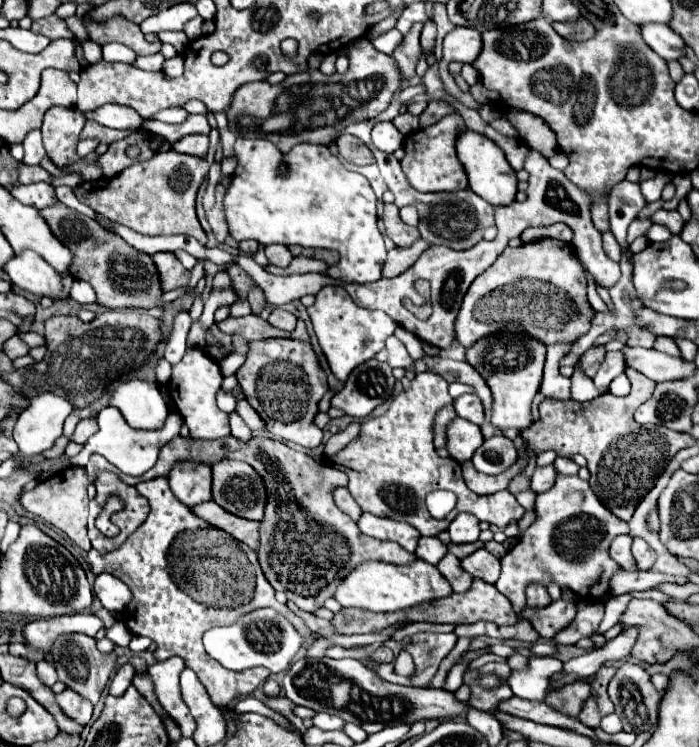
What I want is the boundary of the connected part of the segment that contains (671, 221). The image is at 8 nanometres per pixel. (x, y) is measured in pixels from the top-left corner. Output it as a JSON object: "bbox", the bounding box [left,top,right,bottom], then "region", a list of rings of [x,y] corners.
{"bbox":[651,211,683,235],"region":[[[655,211],[651,219],[657,225],[665,225],[671,231],[671,235],[679,235],[683,229],[683,219],[677,211]]]}

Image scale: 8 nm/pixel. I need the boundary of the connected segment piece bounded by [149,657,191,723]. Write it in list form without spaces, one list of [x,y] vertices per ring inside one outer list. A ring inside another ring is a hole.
[[[181,657],[157,661],[149,667],[149,677],[155,685],[157,701],[163,705],[163,709],[175,723],[183,723],[183,717],[191,717],[189,707],[181,699],[179,683],[180,674],[185,668]]]

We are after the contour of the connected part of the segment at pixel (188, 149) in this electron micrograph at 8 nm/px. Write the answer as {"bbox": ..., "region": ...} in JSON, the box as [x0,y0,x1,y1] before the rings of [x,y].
{"bbox":[173,135,209,157],"region":[[[187,135],[179,141],[175,141],[175,145],[173,145],[173,149],[177,153],[187,153],[187,155],[197,155],[197,157],[205,157],[207,147],[209,147],[207,135]]]}

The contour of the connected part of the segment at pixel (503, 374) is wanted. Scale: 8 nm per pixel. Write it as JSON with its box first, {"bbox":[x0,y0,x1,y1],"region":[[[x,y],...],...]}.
{"bbox":[465,331,547,429],"region":[[[501,331],[495,335],[487,335],[479,339],[479,343],[473,343],[473,347],[467,349],[465,361],[473,365],[479,375],[485,379],[485,383],[491,389],[493,395],[493,409],[491,409],[491,423],[497,429],[525,429],[531,425],[531,401],[535,393],[539,391],[539,383],[543,379],[543,359],[547,349],[537,339],[531,339],[531,335],[519,335]]]}

